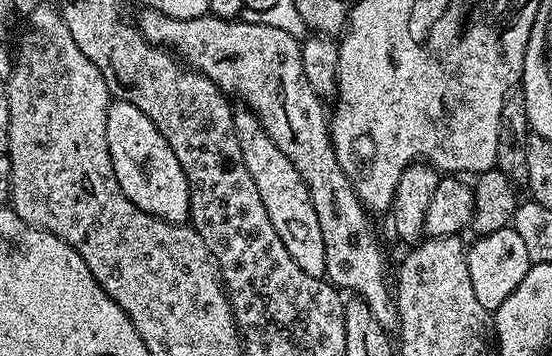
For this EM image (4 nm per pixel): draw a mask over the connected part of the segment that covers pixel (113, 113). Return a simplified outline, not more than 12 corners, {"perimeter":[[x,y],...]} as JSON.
{"perimeter":[[110,101],[107,148],[135,208],[189,222],[187,176],[135,104]]}

